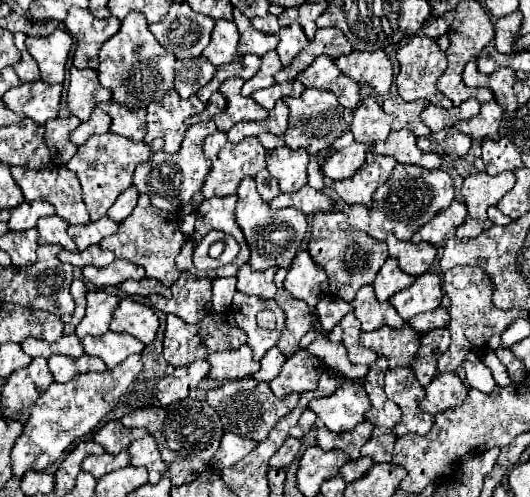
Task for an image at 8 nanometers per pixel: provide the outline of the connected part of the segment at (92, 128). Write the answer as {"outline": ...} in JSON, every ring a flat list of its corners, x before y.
{"outline":[[96,108,96,112,92,112,90,120,88,122,82,122,70,136,70,140,80,146,84,144,84,140,88,140,88,136,94,136,94,134,106,134,110,132,110,116,106,116,106,112,102,112,100,108]]}

